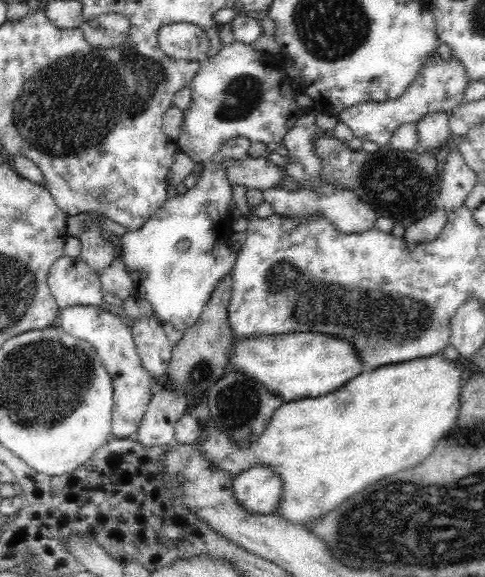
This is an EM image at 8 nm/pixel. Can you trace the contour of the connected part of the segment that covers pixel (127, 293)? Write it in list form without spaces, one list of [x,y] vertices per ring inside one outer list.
[[[115,259],[107,270],[99,273],[99,278],[103,291],[113,293],[120,301],[138,298],[134,280],[122,261]]]

